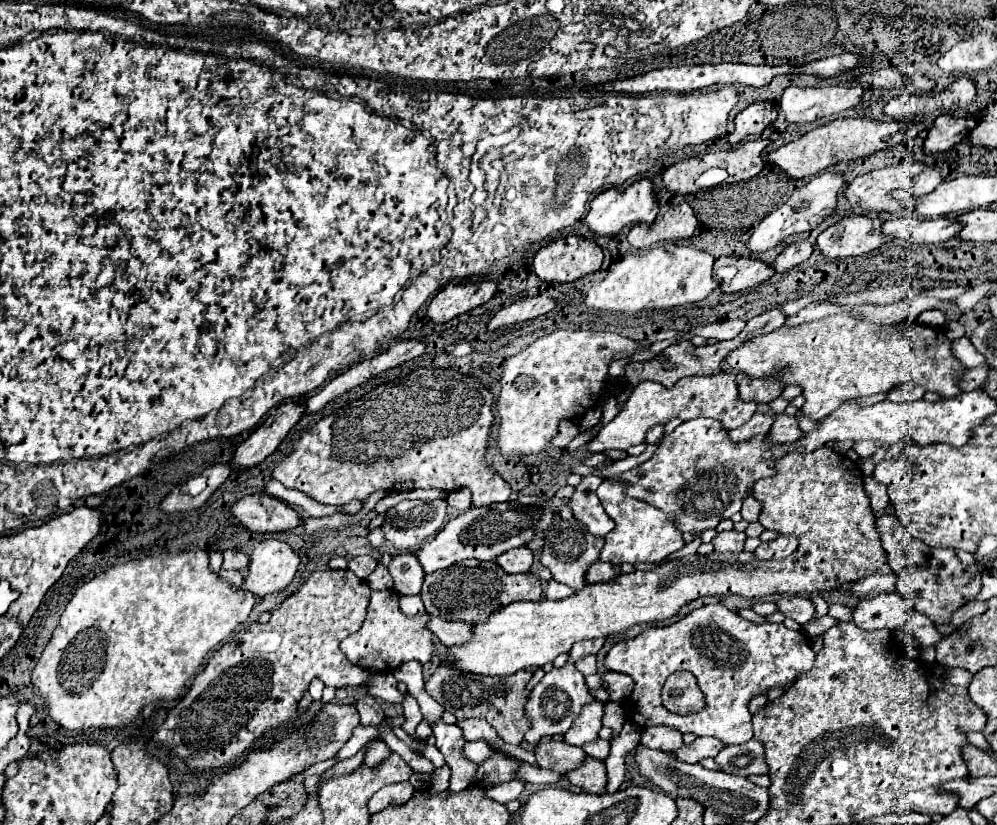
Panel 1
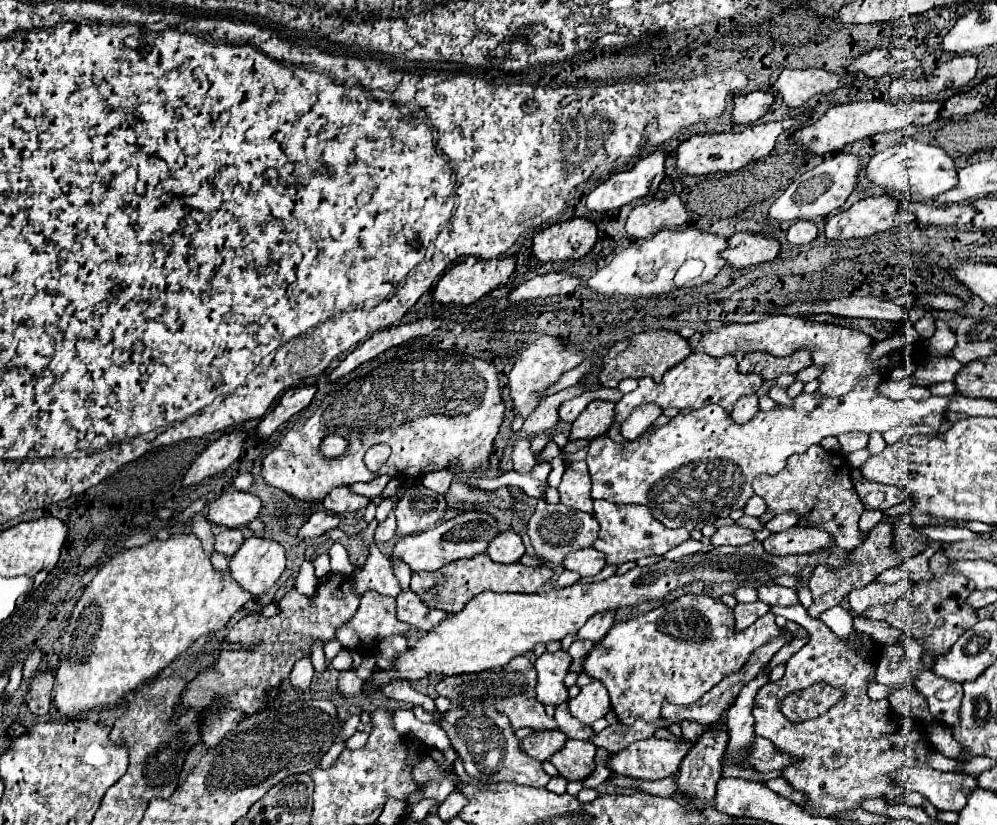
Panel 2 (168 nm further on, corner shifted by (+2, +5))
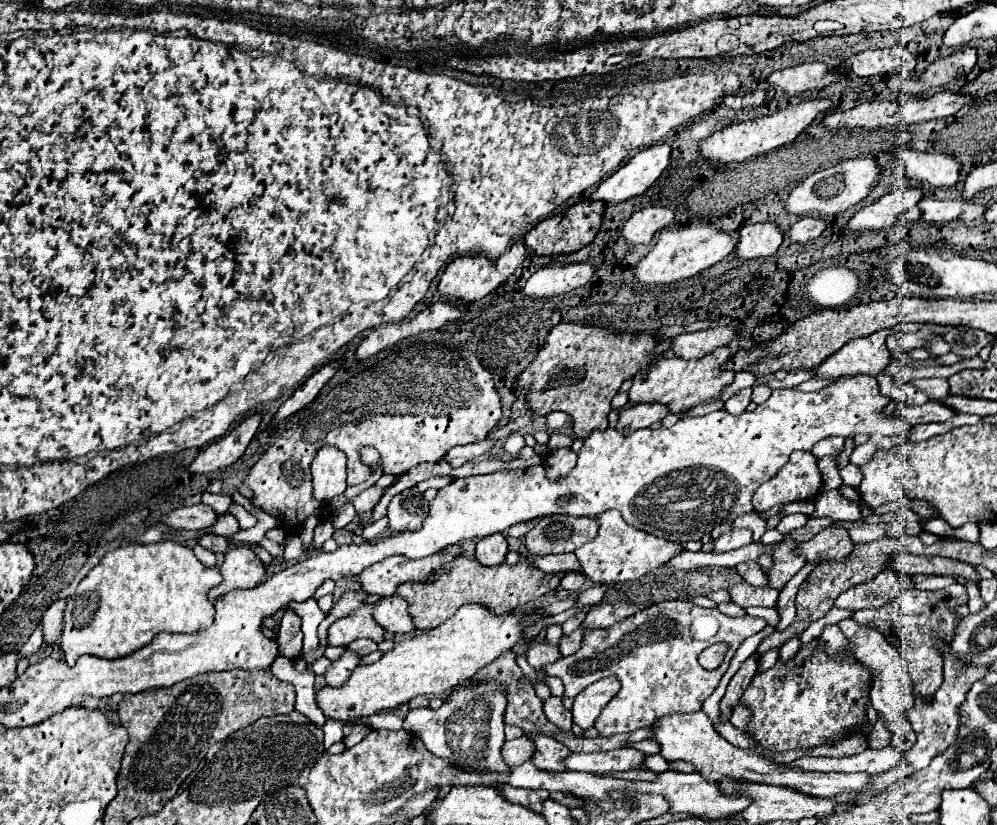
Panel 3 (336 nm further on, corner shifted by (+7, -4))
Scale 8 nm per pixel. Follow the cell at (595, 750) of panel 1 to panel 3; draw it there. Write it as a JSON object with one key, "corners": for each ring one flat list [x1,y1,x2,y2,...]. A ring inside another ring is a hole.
{"corners":[[551,696,549,700,545,700,545,702,543,702,543,712,545,712,547,720,549,720,551,724,555,724,559,730,563,730,563,732,571,732,571,728,573,728,571,712,563,706,561,698]]}

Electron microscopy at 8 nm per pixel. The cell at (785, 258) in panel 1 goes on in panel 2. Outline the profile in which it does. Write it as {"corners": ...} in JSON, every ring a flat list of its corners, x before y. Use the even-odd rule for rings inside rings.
{"corners":[[796,221,790,229,788,229,788,241,792,245,804,245,804,243,810,243,814,237,816,237,816,223,812,221]]}

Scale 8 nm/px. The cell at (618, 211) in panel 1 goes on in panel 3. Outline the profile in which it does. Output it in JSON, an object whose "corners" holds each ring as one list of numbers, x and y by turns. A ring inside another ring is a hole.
{"corners":[[655,144,635,154,625,166,609,176,591,196,605,204,619,204,633,196,641,196,669,166,671,144]]}

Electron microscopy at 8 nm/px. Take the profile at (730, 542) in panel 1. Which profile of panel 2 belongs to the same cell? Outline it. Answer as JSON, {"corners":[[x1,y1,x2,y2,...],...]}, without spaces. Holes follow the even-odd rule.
{"corners":[[730,525,730,527,720,527,712,535,712,545,722,547,722,545,746,545,754,541,754,531,740,527,740,525]]}

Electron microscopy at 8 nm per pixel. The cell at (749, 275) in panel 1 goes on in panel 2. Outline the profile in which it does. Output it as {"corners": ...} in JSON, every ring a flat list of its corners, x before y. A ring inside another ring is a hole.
{"corners":[[734,233,728,239,730,247,726,251,722,251,720,255,730,261,732,267,748,267,748,265,756,265,762,261,772,261,776,259,778,251,780,251,780,241,776,237,770,235,760,235,760,233]]}

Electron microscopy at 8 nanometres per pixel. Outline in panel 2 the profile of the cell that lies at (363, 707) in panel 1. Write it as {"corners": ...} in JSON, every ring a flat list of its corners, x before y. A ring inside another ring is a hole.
{"corners":[[354,667,348,669,348,671,342,671,340,677,338,677,338,689,346,695,356,695,362,691,362,679,354,673]]}

